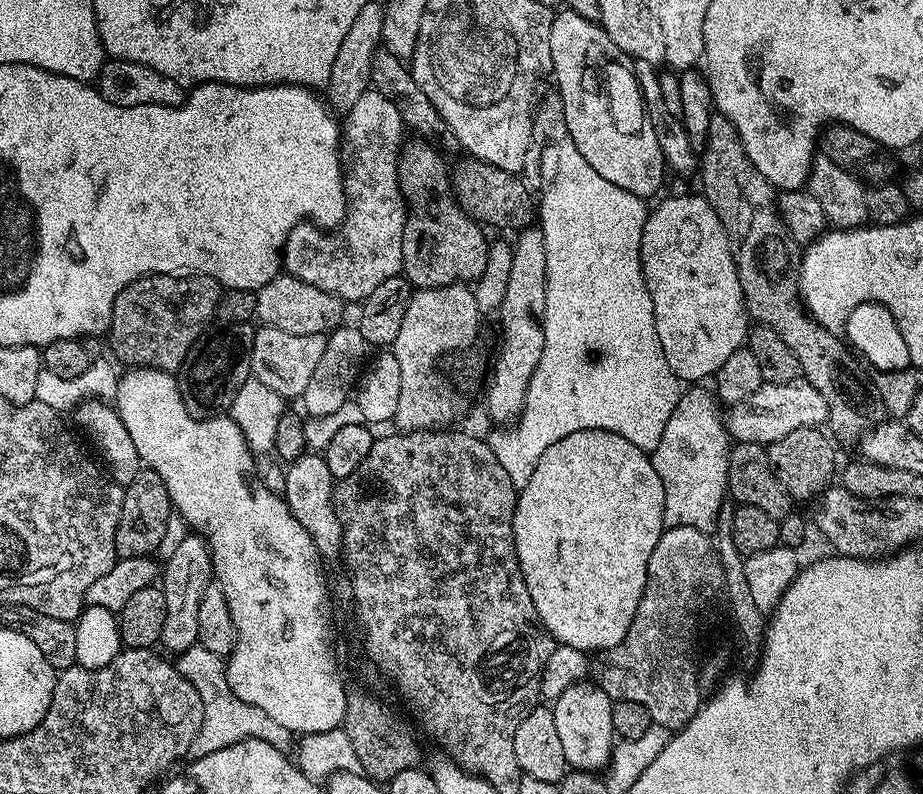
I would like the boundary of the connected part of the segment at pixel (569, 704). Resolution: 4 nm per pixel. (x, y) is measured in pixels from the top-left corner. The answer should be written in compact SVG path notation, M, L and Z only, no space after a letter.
M581 682L570 686L551 705L554 722L558 725L558 739L562 741L562 750L566 753L569 765L582 772L599 773L607 769L608 760L612 756L614 733L612 731L612 706L614 701L600 689L599 683Z

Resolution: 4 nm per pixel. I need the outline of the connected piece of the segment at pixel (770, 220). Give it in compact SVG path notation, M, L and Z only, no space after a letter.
M713 111L710 118L710 130L702 151L698 156L698 177L704 183L702 194L710 202L710 206L718 214L722 226L728 235L730 250L734 258L734 266L738 270L738 278L744 295L744 311L757 325L773 328L794 350L794 358L798 358L803 379L814 386L826 398L828 406L828 424L831 431L840 436L853 436L859 438L871 426L879 424L885 419L884 403L876 393L873 381L856 373L855 351L837 333L826 330L818 321L812 319L802 307L798 269L802 259L802 246L792 237L786 222L776 211L777 189L773 188L768 179L760 173L758 166L750 162L744 149L742 138L730 122L718 111Z

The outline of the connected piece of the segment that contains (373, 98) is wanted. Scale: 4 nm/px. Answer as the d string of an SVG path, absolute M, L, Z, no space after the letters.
M369 90L343 117L340 134L340 169L348 209L339 228L331 234L311 222L295 224L284 243L282 268L326 294L345 302L362 302L386 278L401 275L402 234L408 221L408 205L400 189L398 162L406 129L394 102Z

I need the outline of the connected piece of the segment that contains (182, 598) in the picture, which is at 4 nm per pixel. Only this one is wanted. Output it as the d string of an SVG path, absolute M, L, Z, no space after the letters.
M191 534L184 536L176 544L176 549L162 564L162 587L166 598L166 622L162 622L160 644L168 647L172 654L185 652L191 644L198 641L198 602L202 598L202 590L213 583L212 549L204 541L203 536Z

